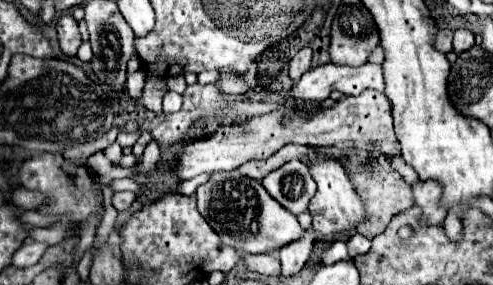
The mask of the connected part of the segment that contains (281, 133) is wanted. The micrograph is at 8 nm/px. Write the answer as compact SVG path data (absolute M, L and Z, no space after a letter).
M363 92L359 96L345 96L341 100L335 102L333 108L321 108L321 102L309 102L309 100L291 100L291 104L279 104L277 110L251 118L251 120L243 120L243 122L233 122L233 124L225 124L219 126L211 136L205 138L195 138L183 140L183 150L177 154L177 166L175 166L175 176L179 180L187 180L187 178L195 178L197 174L213 174L219 170L235 170L241 164L249 162L249 160L261 160L261 158L269 158L271 154L275 154L277 150L281 150L287 144L303 144L303 146L335 146L335 148L361 148L361 150L377 150L383 156L387 156L387 160L391 162L391 166L409 182L413 184L417 180L417 172L413 168L407 166L407 162L401 156L401 150L397 146L397 138L393 132L393 116L391 116L391 104L387 100L387 96L383 92Z

